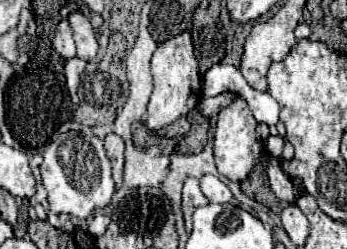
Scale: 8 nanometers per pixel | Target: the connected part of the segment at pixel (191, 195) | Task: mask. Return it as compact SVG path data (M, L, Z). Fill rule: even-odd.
M192 176L186 178L182 190L182 212L184 212L184 226L188 232L192 230L192 212L204 204L208 204L208 198L202 194L198 180Z

